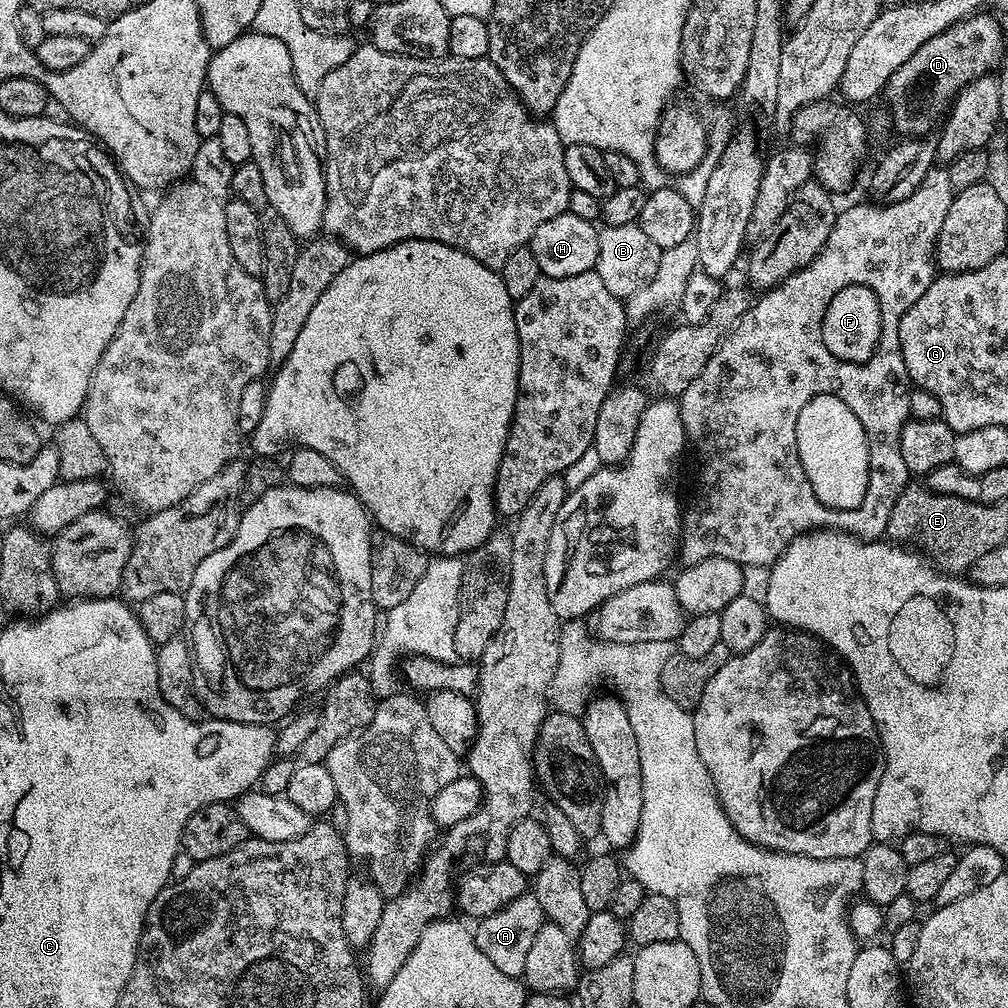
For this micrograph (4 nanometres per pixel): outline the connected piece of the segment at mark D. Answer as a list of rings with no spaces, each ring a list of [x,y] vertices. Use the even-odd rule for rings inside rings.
[[[977,14],[967,16],[959,20],[954,26],[950,26],[942,34],[922,42],[902,66],[893,74],[890,81],[890,93],[892,92],[892,120],[896,128],[904,138],[924,138],[929,135],[932,127],[935,129],[941,123],[942,117],[947,113],[953,99],[970,82],[974,82],[982,76],[995,73],[1000,67],[1000,61],[1005,59],[1004,32],[1000,24],[992,16]]]

